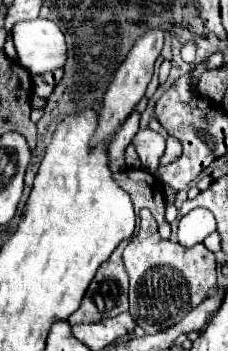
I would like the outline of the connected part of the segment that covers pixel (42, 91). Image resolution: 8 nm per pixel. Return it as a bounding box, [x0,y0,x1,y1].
[32,77,54,97]

